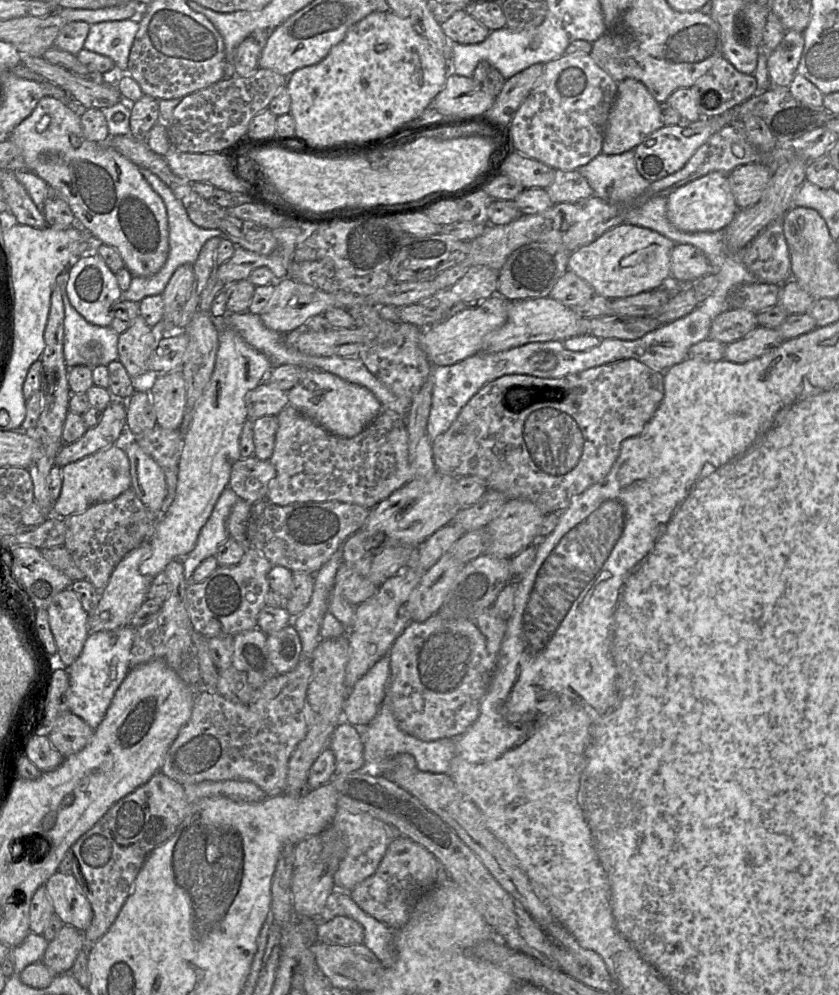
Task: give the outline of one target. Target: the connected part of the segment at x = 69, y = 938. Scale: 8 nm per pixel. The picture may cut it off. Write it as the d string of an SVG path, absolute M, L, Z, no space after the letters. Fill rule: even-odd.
M64 925L55 939L49 942L41 962L56 975L69 973L78 953L85 946L84 933Z

